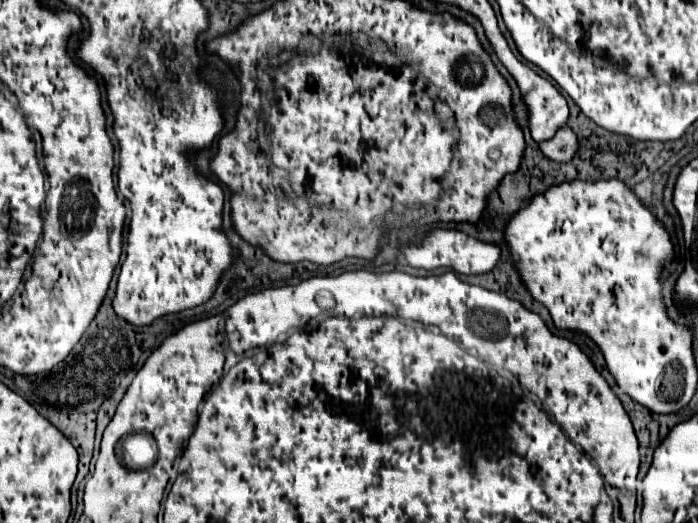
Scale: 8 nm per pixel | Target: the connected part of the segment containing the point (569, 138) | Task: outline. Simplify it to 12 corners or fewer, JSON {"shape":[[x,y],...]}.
{"shape":[[568,126],[538,146],[554,162],[570,162],[578,140]]}

